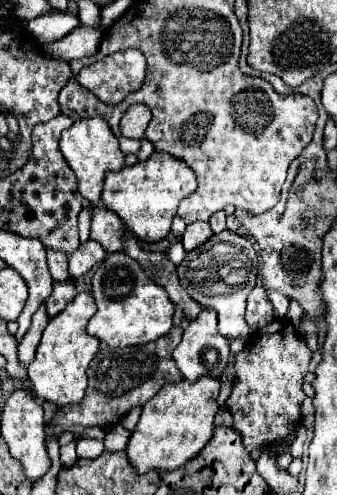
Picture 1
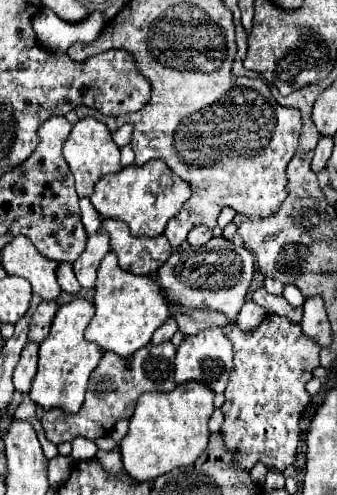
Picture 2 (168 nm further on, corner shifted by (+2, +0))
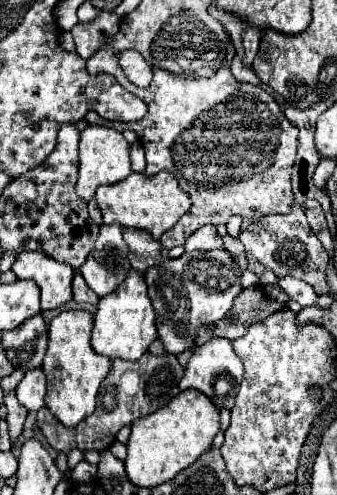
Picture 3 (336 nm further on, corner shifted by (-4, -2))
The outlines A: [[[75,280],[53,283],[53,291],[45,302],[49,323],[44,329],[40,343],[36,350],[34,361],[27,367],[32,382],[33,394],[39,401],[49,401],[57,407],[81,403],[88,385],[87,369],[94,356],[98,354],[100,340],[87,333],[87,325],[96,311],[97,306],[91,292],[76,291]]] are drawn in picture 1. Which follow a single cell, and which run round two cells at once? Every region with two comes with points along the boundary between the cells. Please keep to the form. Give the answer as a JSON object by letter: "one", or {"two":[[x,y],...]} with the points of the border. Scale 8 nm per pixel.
{"A":{"two":[[77,292],[58,314],[49,318]]}}

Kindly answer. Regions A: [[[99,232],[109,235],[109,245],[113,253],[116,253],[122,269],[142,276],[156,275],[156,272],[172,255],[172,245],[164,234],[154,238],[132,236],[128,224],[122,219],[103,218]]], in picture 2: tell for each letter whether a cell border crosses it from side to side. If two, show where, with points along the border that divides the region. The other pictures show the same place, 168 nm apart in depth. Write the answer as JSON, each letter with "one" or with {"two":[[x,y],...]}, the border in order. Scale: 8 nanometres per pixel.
{"A":"one"}

